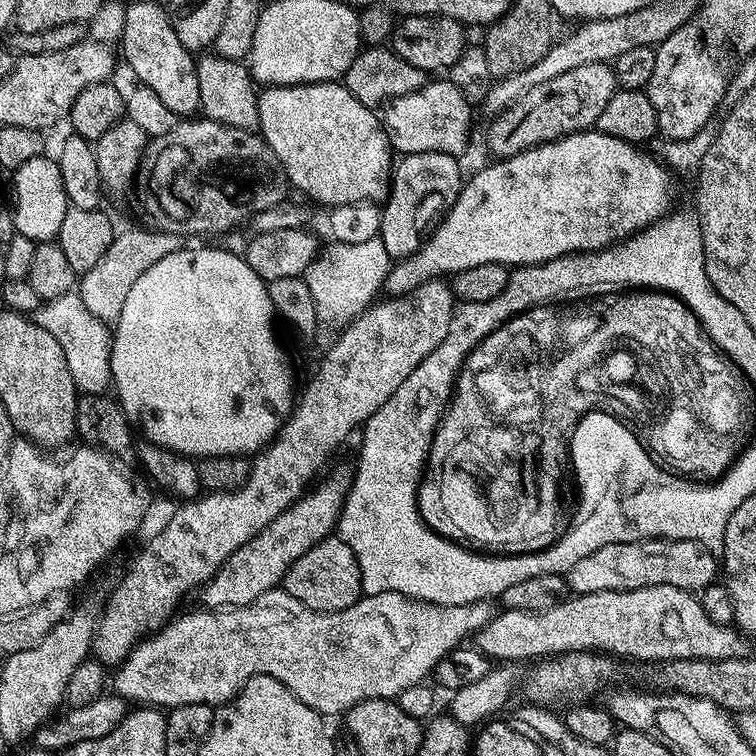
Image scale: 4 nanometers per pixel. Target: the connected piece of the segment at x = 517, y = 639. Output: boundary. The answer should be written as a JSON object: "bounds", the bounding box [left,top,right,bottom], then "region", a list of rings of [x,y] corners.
{"bounds":[474,586,749,662],"region":[[[642,586],[625,592],[595,592],[576,594],[558,606],[541,612],[527,612],[517,608],[497,611],[486,626],[474,637],[474,646],[486,657],[496,662],[529,662],[541,658],[558,657],[565,652],[593,652],[607,654],[612,658],[629,656],[632,660],[676,659],[722,660],[747,657],[749,637],[732,626],[718,626],[702,610],[699,599],[693,593],[678,586]]]}

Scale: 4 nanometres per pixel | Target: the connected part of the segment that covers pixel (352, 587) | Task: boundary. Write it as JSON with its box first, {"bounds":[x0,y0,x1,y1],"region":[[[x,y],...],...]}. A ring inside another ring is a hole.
{"bounds":[282,535,362,612],"region":[[[339,535],[327,536],[322,543],[306,550],[306,554],[302,554],[294,566],[290,566],[284,575],[282,588],[315,612],[341,612],[354,606],[354,602],[362,595],[360,567],[354,558],[354,550],[350,550],[350,546],[346,546]]]}

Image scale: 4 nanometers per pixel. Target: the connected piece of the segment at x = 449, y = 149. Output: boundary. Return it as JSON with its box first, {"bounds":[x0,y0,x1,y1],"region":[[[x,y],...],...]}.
{"bounds":[382,79,473,157],"region":[[[429,79],[418,90],[402,94],[387,101],[382,108],[382,123],[387,143],[396,154],[422,151],[440,151],[459,157],[468,144],[468,131],[472,128],[473,105],[462,98],[462,90],[449,83],[446,90],[452,96],[428,96],[440,88],[439,79]]]}

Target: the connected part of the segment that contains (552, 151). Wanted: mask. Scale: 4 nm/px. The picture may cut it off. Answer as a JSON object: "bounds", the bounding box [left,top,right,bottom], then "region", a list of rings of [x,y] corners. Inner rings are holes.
{"bounds":[387,130,673,296],"region":[[[589,130],[486,165],[463,181],[457,200],[444,212],[420,248],[404,259],[397,259],[389,268],[387,295],[401,296],[428,280],[451,278],[457,272],[470,270],[470,266],[523,266],[550,262],[575,252],[598,252],[649,228],[673,211],[673,173],[651,151],[644,150],[629,140]]]}

